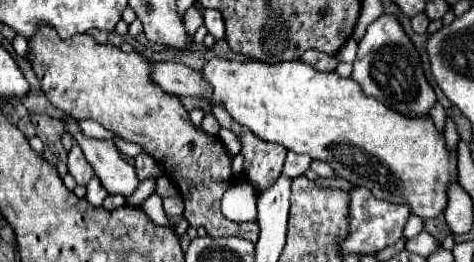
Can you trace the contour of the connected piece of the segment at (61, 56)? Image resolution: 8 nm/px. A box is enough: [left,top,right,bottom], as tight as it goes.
[26,25,258,243]

